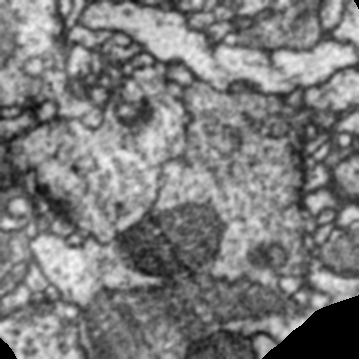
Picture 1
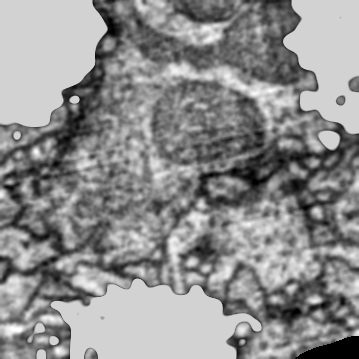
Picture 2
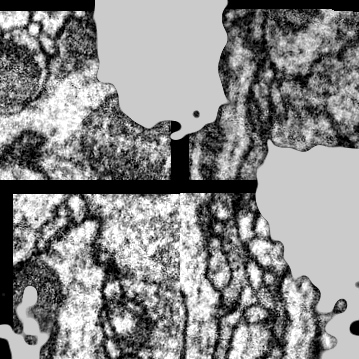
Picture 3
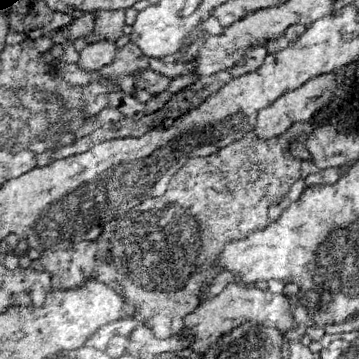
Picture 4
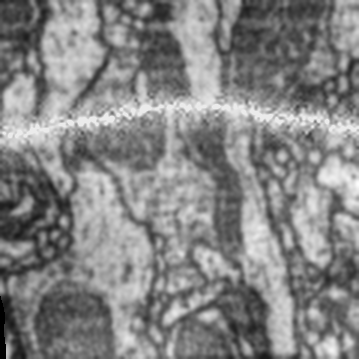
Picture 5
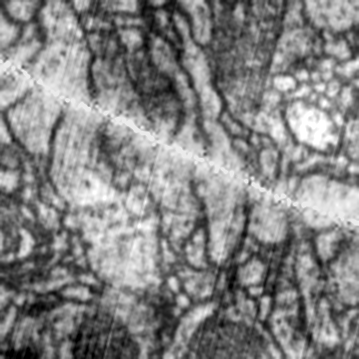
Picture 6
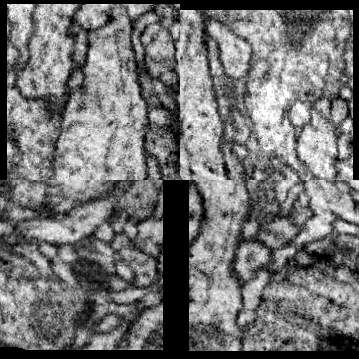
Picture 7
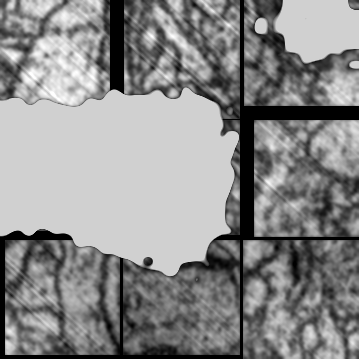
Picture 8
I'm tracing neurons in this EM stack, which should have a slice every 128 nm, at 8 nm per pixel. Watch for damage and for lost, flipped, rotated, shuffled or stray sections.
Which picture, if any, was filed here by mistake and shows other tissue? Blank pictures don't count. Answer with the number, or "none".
none

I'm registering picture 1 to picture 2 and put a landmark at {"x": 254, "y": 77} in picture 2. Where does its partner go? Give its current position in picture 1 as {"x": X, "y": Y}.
{"x": 147, "y": 303}

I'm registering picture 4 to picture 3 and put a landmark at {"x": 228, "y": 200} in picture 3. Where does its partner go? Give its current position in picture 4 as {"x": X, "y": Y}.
{"x": 155, "y": 127}

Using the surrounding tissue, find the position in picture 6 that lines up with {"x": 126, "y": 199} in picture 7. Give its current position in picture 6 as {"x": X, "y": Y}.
{"x": 159, "y": 219}

